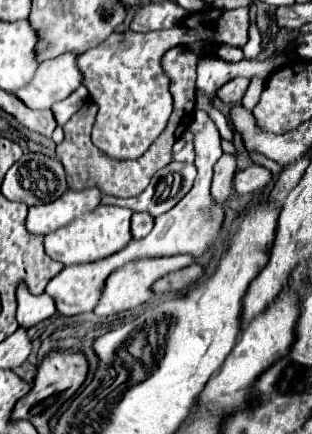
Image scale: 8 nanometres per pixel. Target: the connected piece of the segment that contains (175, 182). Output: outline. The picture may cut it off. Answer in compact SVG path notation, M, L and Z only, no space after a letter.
M169 163L163 169L159 169L147 189L131 199L119 199L119 197L103 197L105 205L119 205L127 207L131 211L147 211L153 217L169 211L179 203L179 199L185 197L185 193L191 189L195 179L195 167L187 163Z

